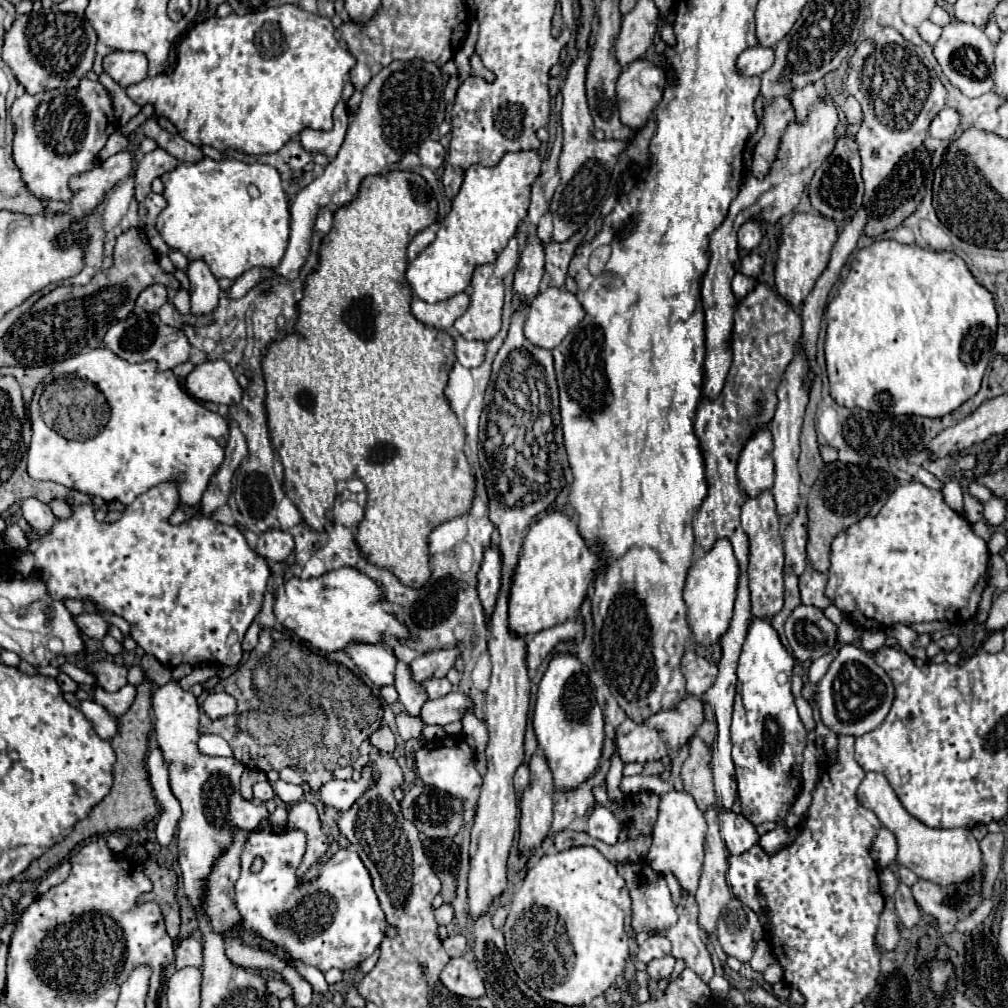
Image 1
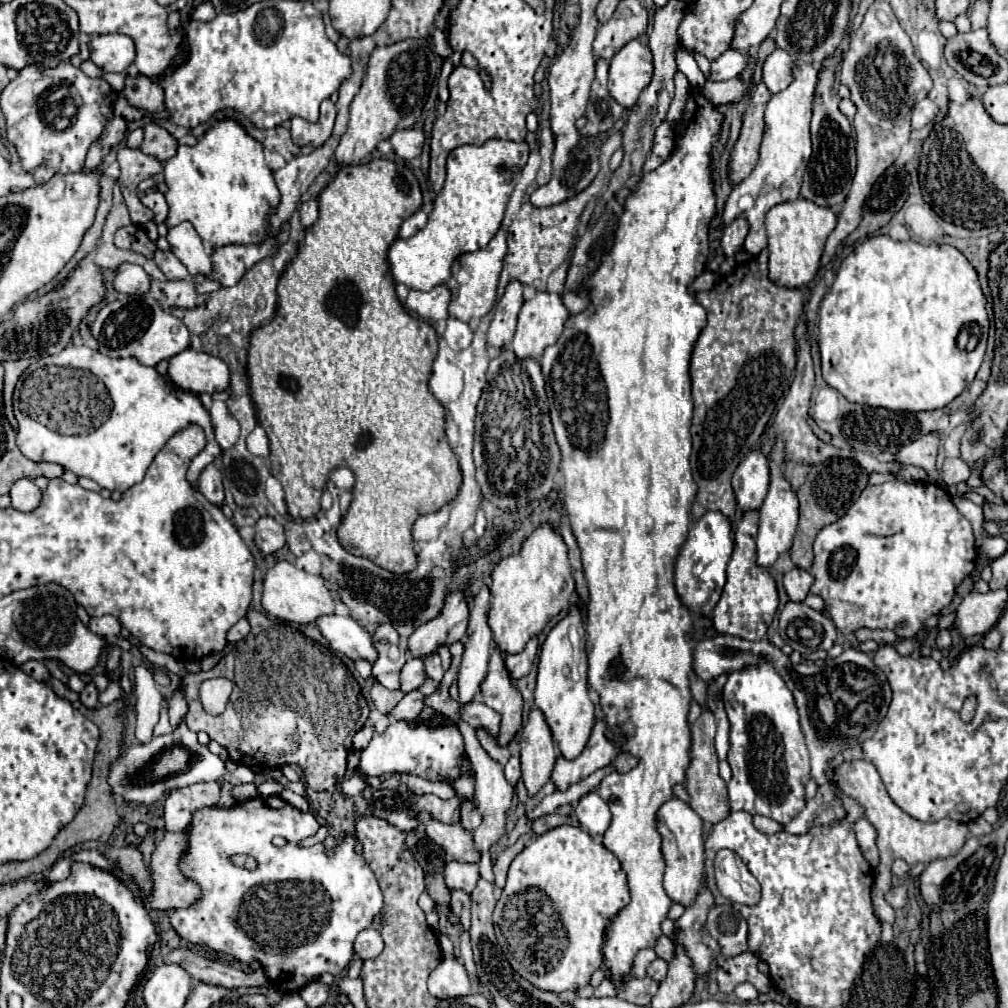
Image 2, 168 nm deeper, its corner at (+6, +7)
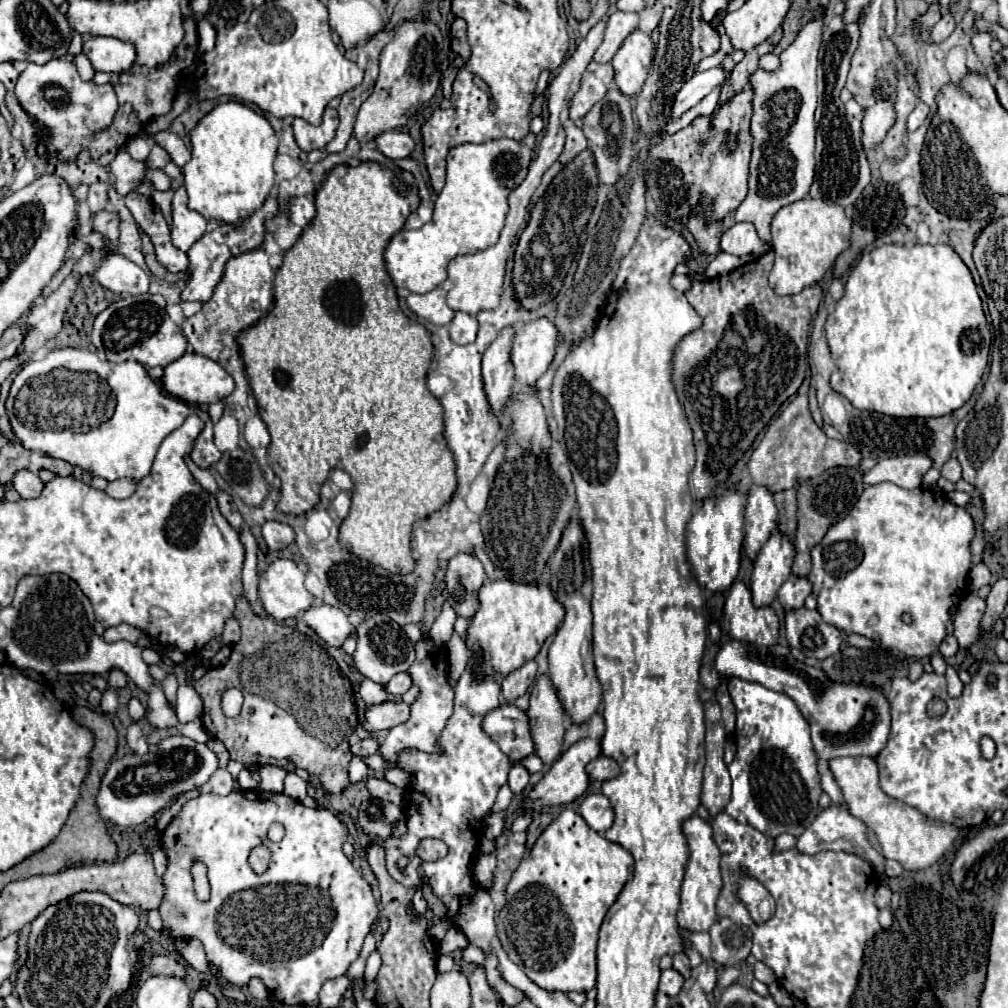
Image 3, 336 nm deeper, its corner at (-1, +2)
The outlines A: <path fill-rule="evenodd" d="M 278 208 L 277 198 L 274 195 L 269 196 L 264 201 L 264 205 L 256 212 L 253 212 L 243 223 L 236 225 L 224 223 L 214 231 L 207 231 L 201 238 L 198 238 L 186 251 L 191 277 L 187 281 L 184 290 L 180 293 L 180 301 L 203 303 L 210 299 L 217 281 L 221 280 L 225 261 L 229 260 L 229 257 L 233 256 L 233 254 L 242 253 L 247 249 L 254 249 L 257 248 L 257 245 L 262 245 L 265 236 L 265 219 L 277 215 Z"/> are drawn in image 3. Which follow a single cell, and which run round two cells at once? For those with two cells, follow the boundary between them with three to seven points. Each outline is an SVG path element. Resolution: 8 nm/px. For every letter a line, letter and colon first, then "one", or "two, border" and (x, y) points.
A: one

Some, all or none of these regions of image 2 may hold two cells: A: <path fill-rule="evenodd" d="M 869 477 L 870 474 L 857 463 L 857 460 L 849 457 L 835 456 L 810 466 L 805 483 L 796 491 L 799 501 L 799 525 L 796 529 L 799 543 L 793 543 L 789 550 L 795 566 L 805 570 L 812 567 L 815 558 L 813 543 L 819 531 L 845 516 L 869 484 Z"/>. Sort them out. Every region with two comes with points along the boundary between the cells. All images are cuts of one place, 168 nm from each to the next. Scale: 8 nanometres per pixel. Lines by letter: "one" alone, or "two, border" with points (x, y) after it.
A: one

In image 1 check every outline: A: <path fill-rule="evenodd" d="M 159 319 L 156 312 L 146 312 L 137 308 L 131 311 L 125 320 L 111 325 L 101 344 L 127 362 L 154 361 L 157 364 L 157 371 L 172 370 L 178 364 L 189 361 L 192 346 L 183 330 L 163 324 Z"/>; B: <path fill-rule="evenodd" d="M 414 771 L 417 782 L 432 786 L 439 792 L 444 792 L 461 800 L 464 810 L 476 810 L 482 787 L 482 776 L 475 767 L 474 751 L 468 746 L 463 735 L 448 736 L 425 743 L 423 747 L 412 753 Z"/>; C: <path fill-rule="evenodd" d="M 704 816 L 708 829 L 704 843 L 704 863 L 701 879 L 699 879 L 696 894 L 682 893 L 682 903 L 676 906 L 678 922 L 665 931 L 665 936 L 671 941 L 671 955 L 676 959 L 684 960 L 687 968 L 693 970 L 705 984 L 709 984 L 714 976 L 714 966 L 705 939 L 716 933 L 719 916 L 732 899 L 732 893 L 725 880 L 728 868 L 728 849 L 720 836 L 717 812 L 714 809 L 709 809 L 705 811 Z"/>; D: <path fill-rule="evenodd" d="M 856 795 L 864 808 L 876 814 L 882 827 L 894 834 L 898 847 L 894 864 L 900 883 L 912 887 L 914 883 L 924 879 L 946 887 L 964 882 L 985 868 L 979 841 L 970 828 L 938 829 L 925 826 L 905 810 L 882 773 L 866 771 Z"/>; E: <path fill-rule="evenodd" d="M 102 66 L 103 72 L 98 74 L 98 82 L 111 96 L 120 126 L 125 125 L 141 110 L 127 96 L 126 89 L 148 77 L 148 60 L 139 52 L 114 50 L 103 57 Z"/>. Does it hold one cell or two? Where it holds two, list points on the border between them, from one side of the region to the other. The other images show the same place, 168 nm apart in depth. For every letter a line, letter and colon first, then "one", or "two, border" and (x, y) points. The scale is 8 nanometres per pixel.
A: one
B: one
C: two, border (694, 895), (693, 897), (697, 905), (697, 925), (704, 940)
D: two, border (896, 866), (898, 864), (905, 865), (920, 878)
E: two, border (103, 71), (106, 71), (126, 88)

